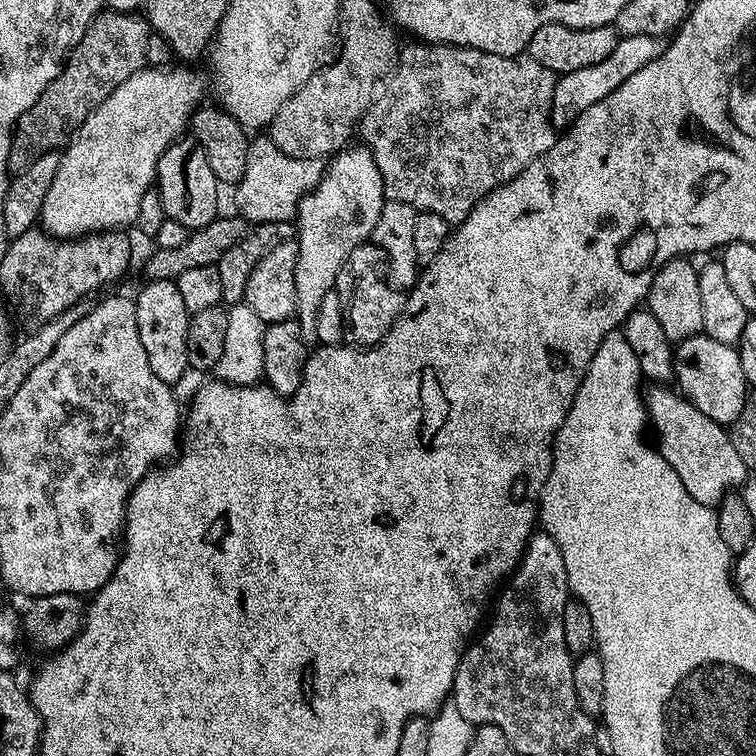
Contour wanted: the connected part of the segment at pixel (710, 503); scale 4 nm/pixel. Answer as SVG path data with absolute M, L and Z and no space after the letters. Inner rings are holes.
M652 386L646 392L646 412L650 417L650 428L656 431L654 444L662 458L670 462L674 474L682 478L682 486L690 493L694 502L715 509L724 497L735 493L748 479L750 473L746 462L734 450L729 429L706 418L698 406L694 406L679 391L668 386Z

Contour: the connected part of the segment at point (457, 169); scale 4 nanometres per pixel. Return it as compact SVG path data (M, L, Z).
M411 42L399 49L394 71L387 77L382 91L373 99L372 107L365 114L359 125L359 135L364 135L363 143L374 154L374 162L378 162L378 170L382 174L384 194L387 199L406 202L410 207L442 214L442 218L450 226L461 224L474 210L474 206L486 194L493 192L499 184L510 182L534 158L546 154L550 146L554 146L558 132L552 127L552 99L556 90L557 73L546 70L542 62L534 62L527 54L518 56L503 56L502 54L486 54L477 48L459 48L457 44L426 44Z

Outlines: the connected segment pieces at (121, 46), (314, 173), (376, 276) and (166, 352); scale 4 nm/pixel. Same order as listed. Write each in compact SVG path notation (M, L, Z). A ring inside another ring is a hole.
M101 11L94 17L86 34L82 34L79 42L73 46L68 54L68 59L63 61L58 78L42 90L38 102L18 118L16 129L12 132L10 142L10 158L8 159L8 171L15 174L26 170L34 158L42 158L47 152L60 152L72 139L73 132L86 122L86 118L130 74L139 72L148 64L146 58L146 46L150 35L150 24L143 15L135 16L132 12L108 12Z
M255 135L248 143L246 171L233 189L235 211L250 224L292 220L301 198L316 188L325 167L324 160L284 155L274 146L270 136Z
M365 242L350 250L350 258L342 262L342 270L336 275L335 289L342 302L344 323L351 343L356 346L375 346L394 327L404 309L406 299L401 289L392 287L388 278L386 250L376 244Z
M149 280L145 288L134 296L136 317L138 318L138 338L142 338L142 347L146 349L146 358L150 358L150 370L170 386L176 386L185 379L184 372L189 371L186 358L186 330L189 312L178 294L175 280Z

